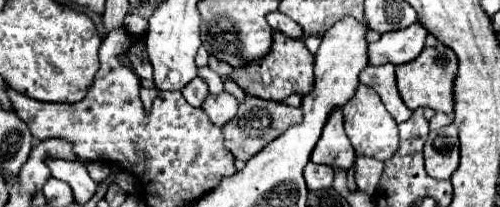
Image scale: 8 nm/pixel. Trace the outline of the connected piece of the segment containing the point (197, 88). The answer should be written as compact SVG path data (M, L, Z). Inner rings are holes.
M196 77L194 81L190 81L190 85L186 85L186 89L182 89L182 95L192 107L200 107L208 95L208 87L200 77Z

